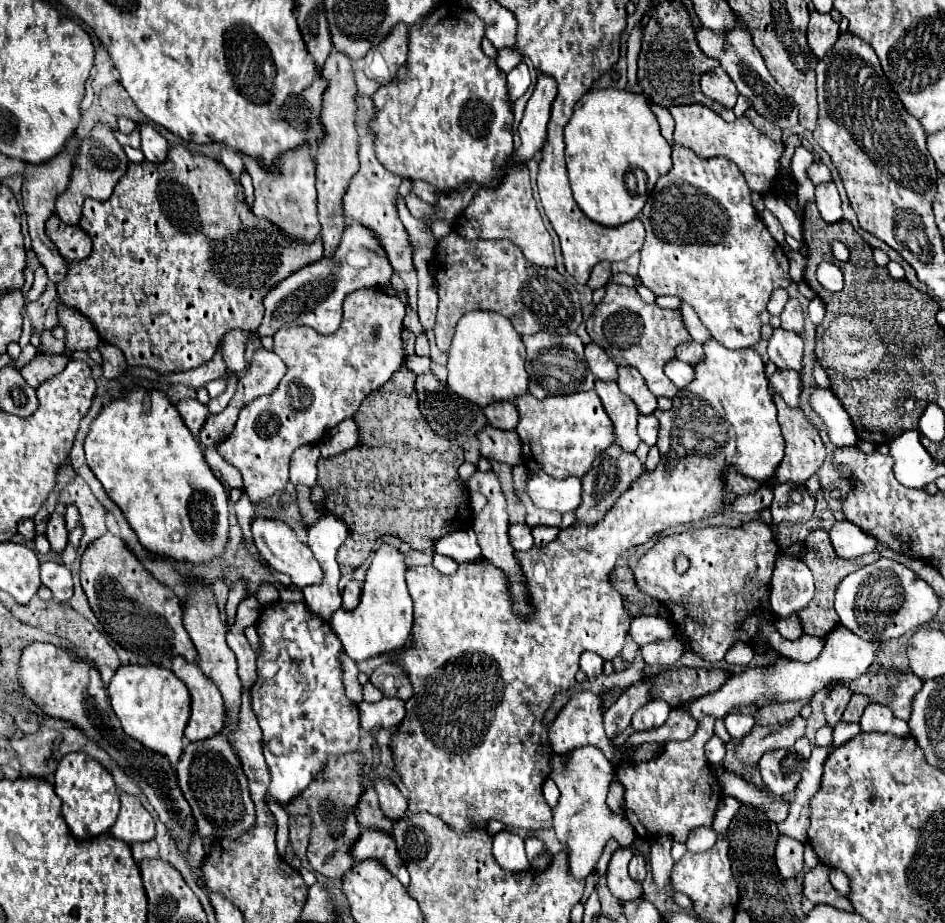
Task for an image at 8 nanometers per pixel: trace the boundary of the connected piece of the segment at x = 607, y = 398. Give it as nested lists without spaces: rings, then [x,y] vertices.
[[[596,380],[594,390],[600,396],[606,414],[614,422],[616,444],[620,444],[628,452],[634,452],[640,444],[640,438],[636,432],[636,418],[638,418],[636,404],[626,394],[620,392],[616,382]]]

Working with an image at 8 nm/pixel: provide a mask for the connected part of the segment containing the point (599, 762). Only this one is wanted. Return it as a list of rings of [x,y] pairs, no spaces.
[[[582,746],[566,754],[554,754],[550,778],[560,790],[558,804],[552,808],[554,832],[568,850],[570,874],[574,878],[586,878],[596,868],[596,862],[610,838],[618,838],[620,846],[630,846],[636,840],[636,832],[632,830],[628,818],[622,814],[612,814],[606,806],[608,786],[614,778],[612,764],[604,758],[600,748]]]

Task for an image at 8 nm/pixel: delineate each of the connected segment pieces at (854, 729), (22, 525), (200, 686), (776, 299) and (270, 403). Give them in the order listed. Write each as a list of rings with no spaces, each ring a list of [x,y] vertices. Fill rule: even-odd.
[[[842,720],[838,726],[834,726],[833,745],[840,746],[840,744],[844,744],[846,740],[852,740],[852,738],[858,736],[858,734],[862,734],[858,722],[844,722],[844,720]]]
[[[24,518],[18,522],[18,532],[26,538],[26,540],[34,540],[36,538],[36,524],[30,518]]]
[[[174,658],[172,672],[186,684],[192,698],[192,714],[184,736],[190,742],[200,742],[220,734],[224,728],[224,702],[218,686],[184,658]]]
[[[780,288],[780,290],[774,290],[774,292],[772,292],[772,298],[768,300],[768,306],[766,306],[766,310],[768,310],[772,316],[778,316],[778,314],[784,310],[786,302],[788,302],[788,292],[786,292],[784,288]]]
[[[372,286],[372,288],[354,290],[352,294],[346,296],[342,324],[334,334],[324,336],[310,326],[280,328],[274,334],[274,352],[288,366],[286,376],[282,378],[282,382],[278,384],[272,396],[260,396],[248,406],[244,406],[240,410],[232,434],[218,444],[218,454],[228,464],[240,470],[244,478],[244,490],[252,502],[264,500],[274,492],[282,492],[284,486],[288,484],[288,464],[292,452],[298,446],[318,442],[330,428],[338,426],[346,418],[352,418],[360,402],[372,390],[378,390],[382,384],[386,384],[390,376],[400,368],[404,360],[402,338],[400,338],[404,314],[406,314],[406,306],[400,302],[400,298],[388,296],[384,290]],[[376,324],[380,324],[380,336],[372,332]]]

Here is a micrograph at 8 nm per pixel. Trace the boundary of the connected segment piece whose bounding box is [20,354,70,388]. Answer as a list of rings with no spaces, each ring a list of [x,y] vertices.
[[[36,354],[32,362],[28,362],[20,374],[22,378],[32,386],[38,388],[42,382],[46,382],[48,378],[60,374],[64,370],[64,366],[68,364],[68,356],[60,354],[60,356],[44,356],[44,354]]]

